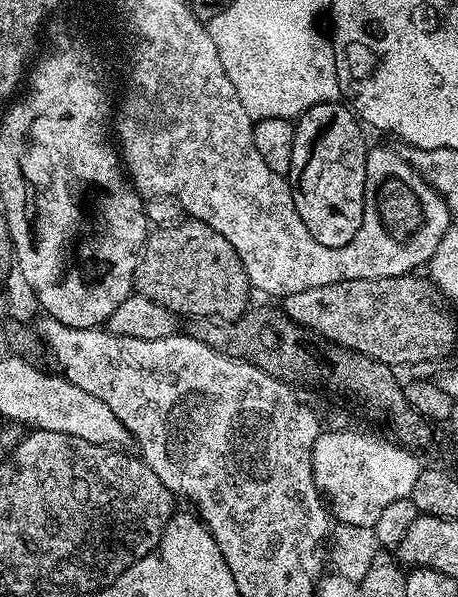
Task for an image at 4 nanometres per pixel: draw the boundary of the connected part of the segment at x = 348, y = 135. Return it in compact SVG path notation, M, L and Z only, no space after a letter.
M340 100L324 101L296 118L293 130L295 143L291 147L291 167L287 174L289 189L295 199L295 211L299 211L299 219L307 223L307 231L323 247L341 249L355 239L359 227L363 227L363 211L365 210L365 180L371 164L370 154L365 153L365 137L361 134L362 122L348 104Z

